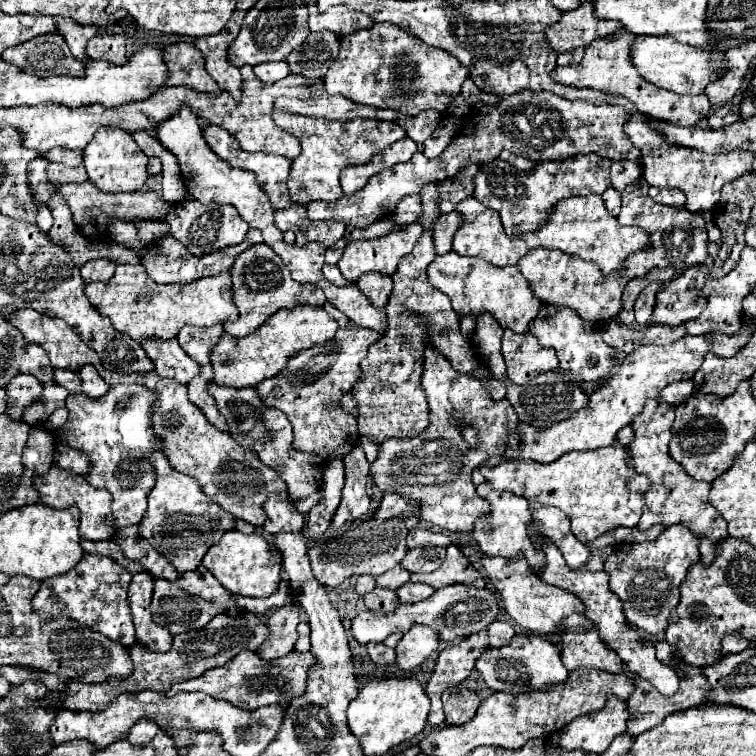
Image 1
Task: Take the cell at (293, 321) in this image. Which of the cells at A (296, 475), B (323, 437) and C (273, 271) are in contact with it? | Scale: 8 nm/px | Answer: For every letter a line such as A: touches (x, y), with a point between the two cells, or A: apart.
A: touches (232, 386)
B: touches (295, 355)
C: touches (269, 317)

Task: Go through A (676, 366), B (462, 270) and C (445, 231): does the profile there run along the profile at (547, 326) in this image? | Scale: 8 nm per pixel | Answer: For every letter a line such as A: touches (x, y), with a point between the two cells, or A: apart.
A: touches (609, 375)
B: touches (535, 318)
C: apart

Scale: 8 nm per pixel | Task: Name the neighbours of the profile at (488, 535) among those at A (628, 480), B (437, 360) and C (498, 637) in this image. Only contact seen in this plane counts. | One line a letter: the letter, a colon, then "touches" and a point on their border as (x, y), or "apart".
A: touches (508, 491)
B: touches (489, 511)
C: apart

